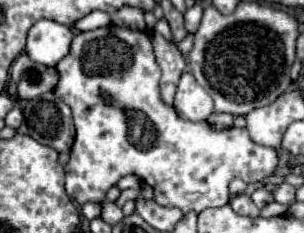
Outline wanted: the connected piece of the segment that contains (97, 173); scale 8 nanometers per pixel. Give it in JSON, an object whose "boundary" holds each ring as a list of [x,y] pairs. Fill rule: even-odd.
{"boundary":[[[105,26],[91,32],[79,32],[73,38],[71,52],[57,64],[59,84],[55,96],[61,98],[71,110],[75,120],[75,142],[71,148],[69,164],[65,166],[65,190],[79,204],[103,202],[111,182],[119,176],[135,174],[155,192],[157,204],[165,208],[181,208],[181,212],[203,212],[205,208],[219,208],[229,202],[229,182],[241,178],[247,184],[261,182],[273,174],[279,164],[279,152],[255,144],[245,128],[213,130],[207,122],[181,120],[173,106],[161,100],[159,78],[161,70],[153,56],[151,38],[147,32]]]}

